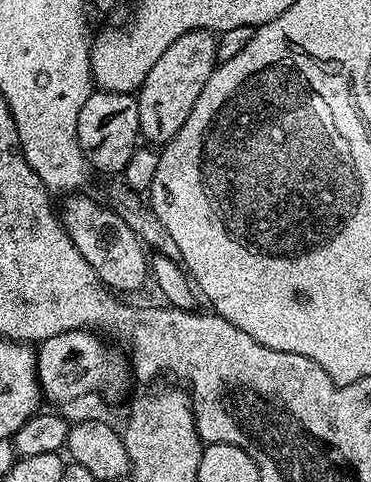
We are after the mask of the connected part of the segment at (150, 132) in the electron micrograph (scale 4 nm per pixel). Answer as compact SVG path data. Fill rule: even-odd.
M196 30L179 36L179 40L175 40L175 44L171 44L171 48L167 48L159 60L155 60L151 72L147 72L140 90L135 94L141 137L146 143L170 142L175 132L183 128L187 116L191 116L191 108L195 108L195 100L199 100L199 92L203 92L203 84L207 84L217 65L217 38L207 30Z

